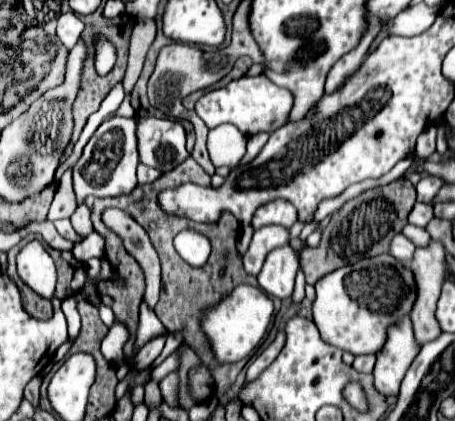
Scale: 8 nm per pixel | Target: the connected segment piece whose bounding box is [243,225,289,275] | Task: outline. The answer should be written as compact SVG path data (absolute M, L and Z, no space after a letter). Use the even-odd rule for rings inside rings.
M265 225L253 233L253 241L245 253L245 271L257 275L263 267L263 259L269 251L289 243L289 229L281 225Z

